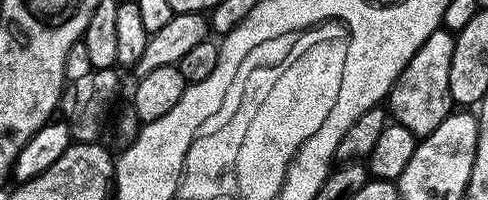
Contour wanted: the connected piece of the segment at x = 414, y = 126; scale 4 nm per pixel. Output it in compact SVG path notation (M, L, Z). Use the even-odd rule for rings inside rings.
M446 30L435 31L422 41L418 53L410 57L406 69L394 81L386 100L391 118L401 123L410 133L423 137L434 133L448 115L453 114L454 104L450 93L450 57L454 57L455 34Z

